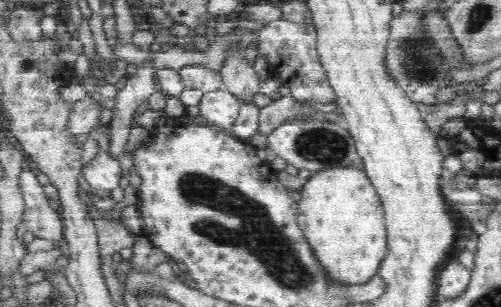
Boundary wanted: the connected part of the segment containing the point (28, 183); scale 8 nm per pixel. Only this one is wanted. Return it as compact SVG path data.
M24 168L18 179L25 202L23 219L28 232L54 243L62 241L63 222L57 211L50 207L36 174Z

